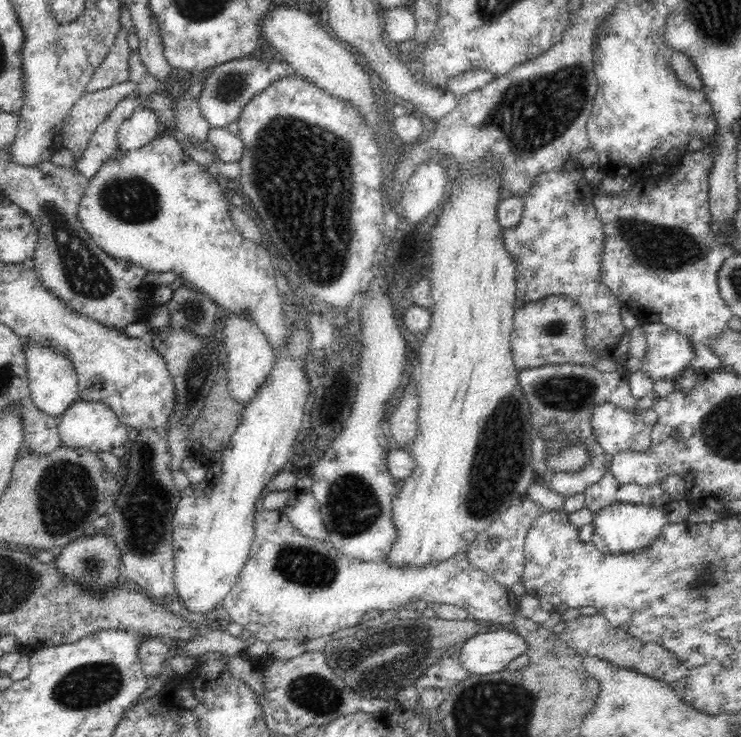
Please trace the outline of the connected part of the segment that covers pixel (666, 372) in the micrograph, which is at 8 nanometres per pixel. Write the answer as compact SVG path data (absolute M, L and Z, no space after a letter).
M642 323L648 343L640 371L652 381L676 381L691 366L692 343L677 330L662 323Z

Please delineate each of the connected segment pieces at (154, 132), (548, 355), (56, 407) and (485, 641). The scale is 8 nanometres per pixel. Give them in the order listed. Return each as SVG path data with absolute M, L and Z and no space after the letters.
M134 109L119 126L118 153L138 150L163 135L156 113L148 109Z
M548 296L542 301L525 302L514 314L511 349L516 368L526 370L558 363L578 363L594 367L600 358L586 346L583 310L579 304L564 296Z
M37 342L24 344L24 355L26 355L26 373L28 373L31 401L38 410L59 419L79 398L78 377L74 365L69 358L51 346Z
M505 629L476 634L459 648L462 668L471 675L502 672L510 662L528 651L522 636Z

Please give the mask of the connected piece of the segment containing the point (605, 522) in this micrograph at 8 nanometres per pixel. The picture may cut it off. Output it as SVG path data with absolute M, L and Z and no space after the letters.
M610 504L604 506L594 516L594 534L591 541L601 553L632 553L648 549L660 536L662 528L668 523L667 514L662 507L649 507L633 504Z

